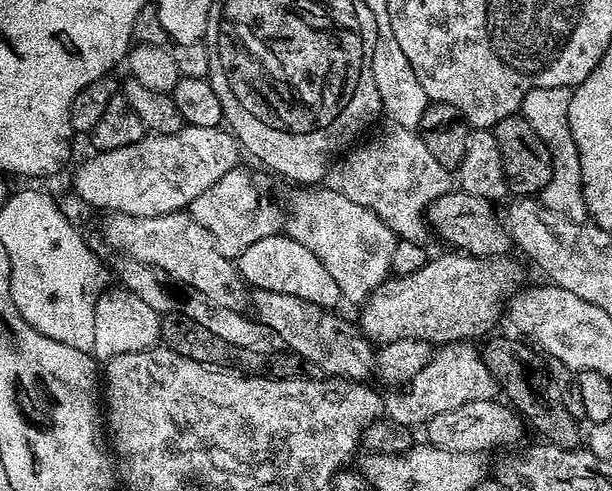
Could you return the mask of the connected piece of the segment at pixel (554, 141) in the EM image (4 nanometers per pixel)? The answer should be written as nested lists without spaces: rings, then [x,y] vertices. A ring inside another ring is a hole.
[[[566,86],[558,88],[534,88],[526,92],[519,113],[528,121],[530,128],[542,136],[542,140],[550,148],[552,157],[552,175],[550,184],[541,190],[538,197],[550,212],[558,212],[566,216],[566,220],[575,222],[589,221],[586,208],[586,196],[582,196],[582,164],[578,160],[578,144],[574,144],[574,136],[570,132],[570,96],[572,90]]]

